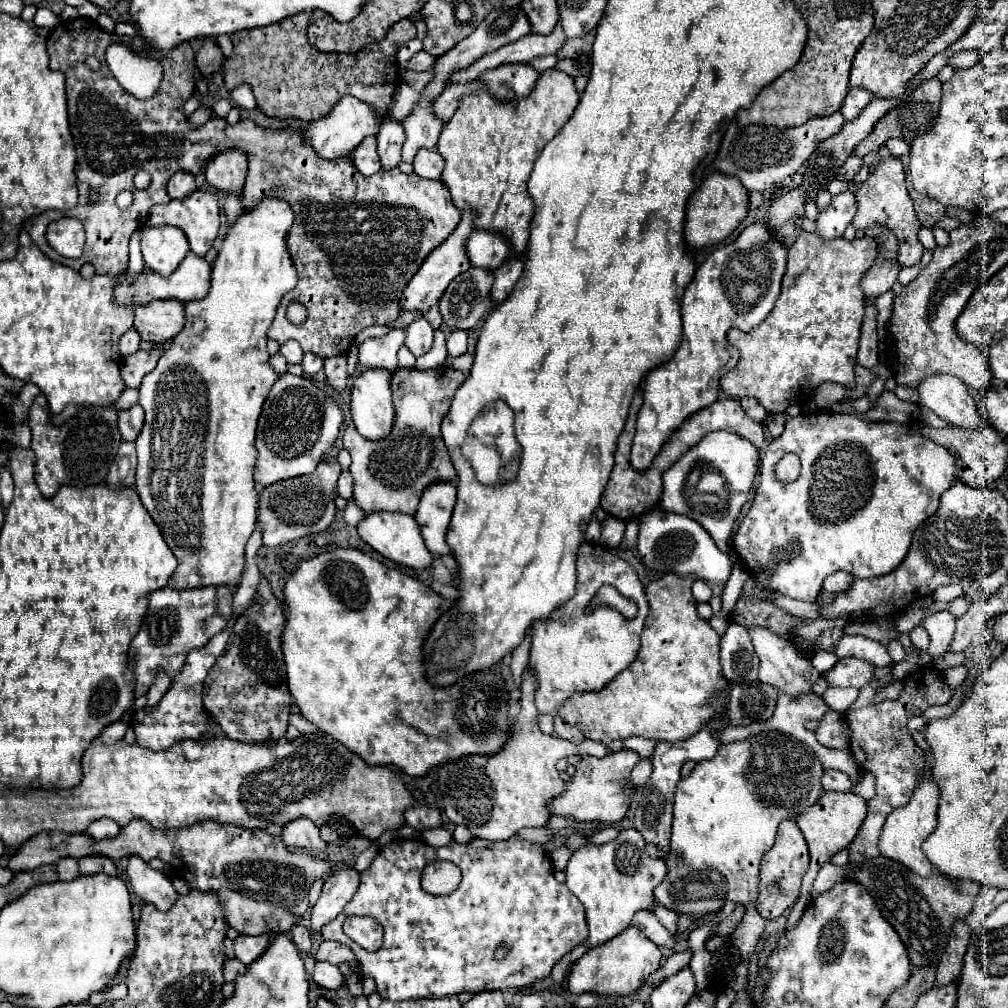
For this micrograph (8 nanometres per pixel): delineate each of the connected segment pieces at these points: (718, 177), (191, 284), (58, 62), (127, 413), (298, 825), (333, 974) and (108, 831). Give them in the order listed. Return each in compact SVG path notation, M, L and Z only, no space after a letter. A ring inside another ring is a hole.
M721 172L709 174L703 184L687 200L685 216L685 242L689 248L713 246L725 240L747 216L747 190L733 176L723 176Z
M189 252L185 256L185 260L179 264L179 268L169 278L163 278L163 276L151 272L151 270L145 270L135 282L123 280L117 286L115 300L119 304L147 304L147 302L151 302L155 298L175 298L175 300L181 300L181 302L195 300L195 298L199 300L199 298L207 296L209 280L211 280L211 266L207 264L207 260L201 258L201 256L195 256L195 252Z
M91 18L67 20L49 32L49 68L61 70L67 78L69 128L77 150L79 204L67 212L47 210L27 218L23 228L31 240L47 256L61 260L61 254L45 238L47 226L61 216L77 218L87 232L83 254L79 258L65 258L61 264L79 270L81 264L93 262L97 274L117 276L127 268L129 238L135 230L143 228L149 208L167 204L167 180L177 170L197 174L211 154L223 148L241 148L249 158L243 208L251 208L263 196L279 196L295 208L295 224L291 226L287 244L299 272L299 282L281 300L267 336L279 344L293 338L301 344L303 352L331 358L345 354L365 326L395 322L401 312L399 300L403 288L427 254L461 220L461 210L451 202L447 186L441 180L433 182L417 174L403 174L399 168L363 176L355 168L351 154L335 160L321 158L305 140L303 130L271 130L257 126L253 120L239 120L235 126L229 126L219 118L217 122L193 128L183 114L185 94L191 94L195 88L195 52L189 42L175 46L167 54L157 54L157 60L165 68L161 88L151 100L139 102L119 86L105 62L107 46L119 40L117 34L101 30ZM89 54L101 62L97 72L91 72L83 64ZM139 170L151 174L151 184L145 190L133 190L133 176ZM121 190L135 194L127 210L115 206L115 196ZM291 300L307 306L309 316L303 326L295 326L285 318L285 308Z
M135 404L127 410L119 410L119 432L121 432L123 440L133 442L139 436L141 428L143 428L143 418L145 418L145 414L139 404Z
M299 818L293 820L291 824L285 824L281 838L287 846L313 850L313 852L327 852L327 842L319 836L319 828L311 824L311 820L307 818Z
M316 962L313 971L313 980L323 988L339 988L343 982L343 974L339 968L327 962Z
M101 818L101 820L91 822L85 834L87 834L91 840L101 842L101 840L105 840L105 838L113 838L113 836L117 836L119 830L121 830L121 828L119 828L113 820L109 820L109 818Z

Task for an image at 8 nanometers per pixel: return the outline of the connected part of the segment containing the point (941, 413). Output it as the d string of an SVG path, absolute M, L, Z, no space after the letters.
M935 372L929 378L921 380L917 392L919 406L933 410L939 418L945 418L953 426L977 428L985 422L985 416L979 412L977 402L971 398L967 386L957 376Z

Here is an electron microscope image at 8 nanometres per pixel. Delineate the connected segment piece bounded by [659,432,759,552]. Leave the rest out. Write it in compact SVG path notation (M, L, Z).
M709 432L663 472L661 506L699 522L721 550L731 548L733 524L747 500L759 466L759 450L733 432Z

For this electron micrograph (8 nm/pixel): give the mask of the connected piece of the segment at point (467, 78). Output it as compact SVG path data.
M561 22L553 28L551 34L541 36L541 34L527 34L521 40L501 46L499 50L487 52L483 58L475 60L475 64L471 64L465 70L453 72L451 78L447 80L447 86L451 84L469 84L473 80L477 80L485 70L493 70L501 64L513 64L513 62L529 62L533 58L539 56L549 56L549 54L557 54L563 44L565 44L567 36L563 32Z

